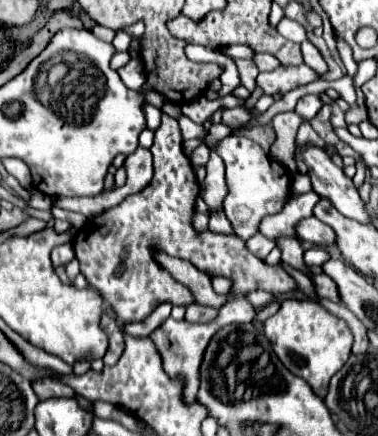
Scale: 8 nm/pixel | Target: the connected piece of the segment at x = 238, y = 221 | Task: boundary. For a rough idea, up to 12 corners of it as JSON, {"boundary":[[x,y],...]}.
{"boundary":[[247,137],[215,145],[225,161],[223,211],[241,239],[279,213],[287,169]]}

